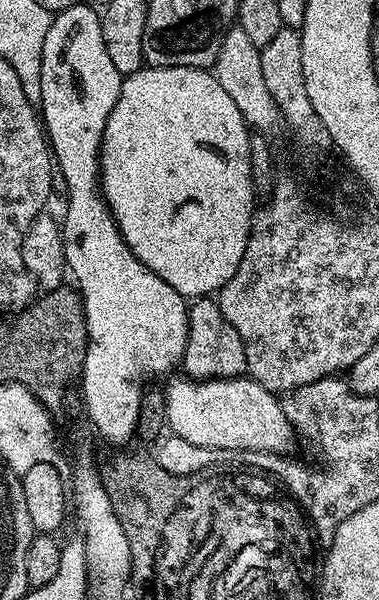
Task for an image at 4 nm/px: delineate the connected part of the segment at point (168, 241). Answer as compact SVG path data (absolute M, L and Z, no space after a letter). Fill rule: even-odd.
M143 66L138 72L125 77L120 90L120 98L116 98L116 106L112 106L112 114L108 114L108 122L102 135L102 153L98 156L100 169L100 187L102 198L114 216L116 226L124 238L124 242L132 250L132 254L152 274L164 278L172 290L187 298L210 298L226 285L228 278L236 274L236 266L240 266L240 258L244 258L244 250L250 237L250 223L254 221L256 211L256 193L252 182L252 170L249 168L249 140L251 129L246 119L236 110L236 102L228 95L228 90L220 86L213 71L205 68L189 68L188 66L168 66L167 68L151 68Z

